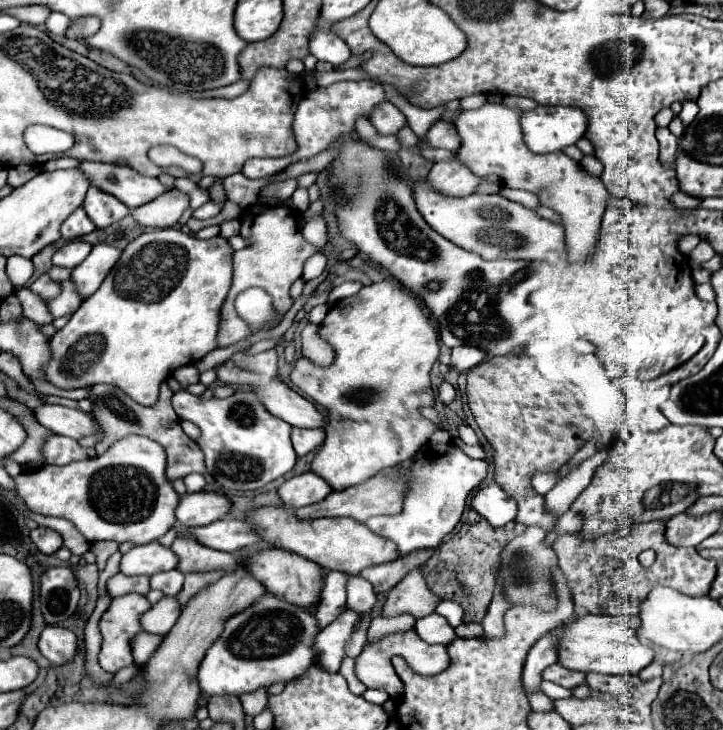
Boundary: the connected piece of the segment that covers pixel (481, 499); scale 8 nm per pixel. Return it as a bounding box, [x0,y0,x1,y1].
[471,484,517,528]

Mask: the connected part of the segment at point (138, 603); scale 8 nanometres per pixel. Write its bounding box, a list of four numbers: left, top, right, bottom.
[99,594,149,674]

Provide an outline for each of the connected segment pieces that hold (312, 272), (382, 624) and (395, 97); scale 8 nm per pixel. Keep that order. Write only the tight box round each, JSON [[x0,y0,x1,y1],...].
[[303,252,327,280],[365,616,413,644],[383,84,443,142]]

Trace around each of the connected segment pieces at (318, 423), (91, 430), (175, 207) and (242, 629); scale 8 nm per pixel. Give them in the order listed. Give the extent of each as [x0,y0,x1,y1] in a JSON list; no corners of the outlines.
[[215,348,325,428],[35,404,99,440],[131,190,189,228],[197,592,319,702]]

